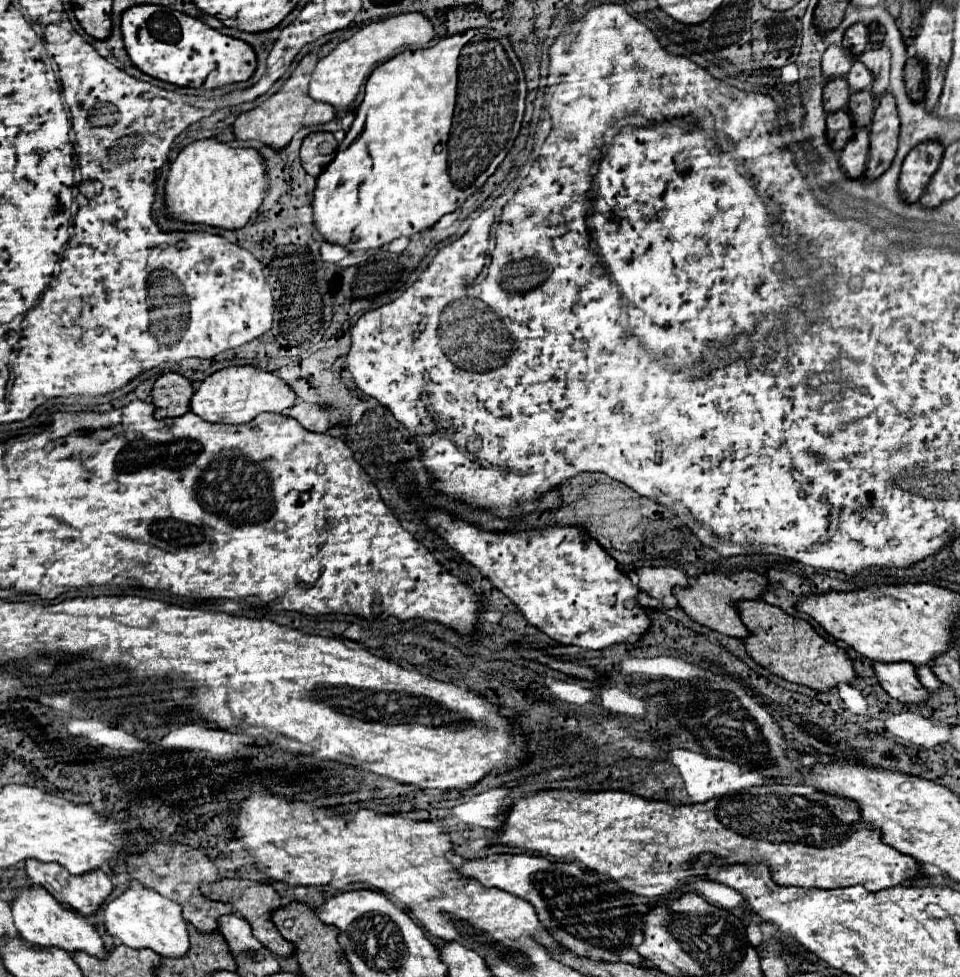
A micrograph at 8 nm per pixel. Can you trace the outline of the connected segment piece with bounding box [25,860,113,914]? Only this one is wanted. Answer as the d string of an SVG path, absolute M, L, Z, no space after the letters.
M25 860L25 872L33 880L33 884L43 886L45 890L49 890L51 896L55 896L59 902L71 906L79 914L93 914L97 910L97 906L109 896L109 892L113 888L111 878L99 868L95 868L95 872L85 872L83 876L71 876L65 868L59 868L59 864L45 864L45 862L39 862L39 860Z

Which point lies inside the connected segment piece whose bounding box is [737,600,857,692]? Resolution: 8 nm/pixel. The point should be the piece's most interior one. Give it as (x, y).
(789, 647)

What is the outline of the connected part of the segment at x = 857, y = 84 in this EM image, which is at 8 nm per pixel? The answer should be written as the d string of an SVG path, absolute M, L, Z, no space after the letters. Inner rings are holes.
M855 62L847 74L847 82L851 90L869 90L871 88L871 72L867 72L863 62Z

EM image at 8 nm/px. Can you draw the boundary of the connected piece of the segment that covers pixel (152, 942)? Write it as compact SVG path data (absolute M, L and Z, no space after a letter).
M133 882L121 896L107 902L103 908L105 928L111 936L119 938L125 946L131 948L151 948L161 956L181 958L189 950L187 926L181 916L181 906L169 898L163 898L153 888L147 888L139 882Z

